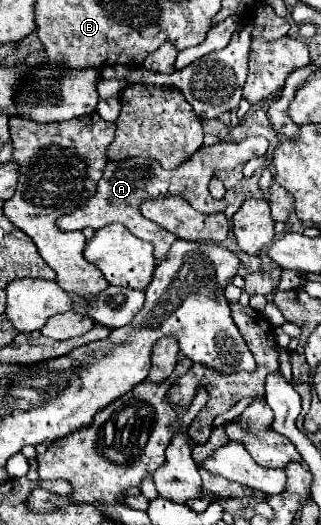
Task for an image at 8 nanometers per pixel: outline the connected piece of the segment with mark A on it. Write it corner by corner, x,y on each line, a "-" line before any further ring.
254,136
254,138
246,138
246,140
238,142
238,144
218,142
214,146
204,146
190,160
182,162
174,170
164,170
156,160
142,158
142,156
126,158
126,160
120,160
120,162
108,162
106,168
104,168
104,176
98,182
96,194
82,208
78,208
76,212
60,216
56,220
56,224
58,224
60,230
68,232
68,230
84,230
84,228
98,230
98,228
102,228
106,224
120,222
134,236
152,242
154,248
158,250
158,260
164,260
170,246
174,244
176,236
166,232
164,228
158,228
158,224
146,220
140,214
140,202
144,198
154,198
154,196
180,195
184,196
192,206
196,206
196,210
204,214
224,210
226,202
224,200
214,200
208,194
210,178
216,174
216,170
228,170
228,168
234,168
238,164
244,164
244,162
248,162
248,160
252,160
256,156
264,156
264,154
266,154
266,138

